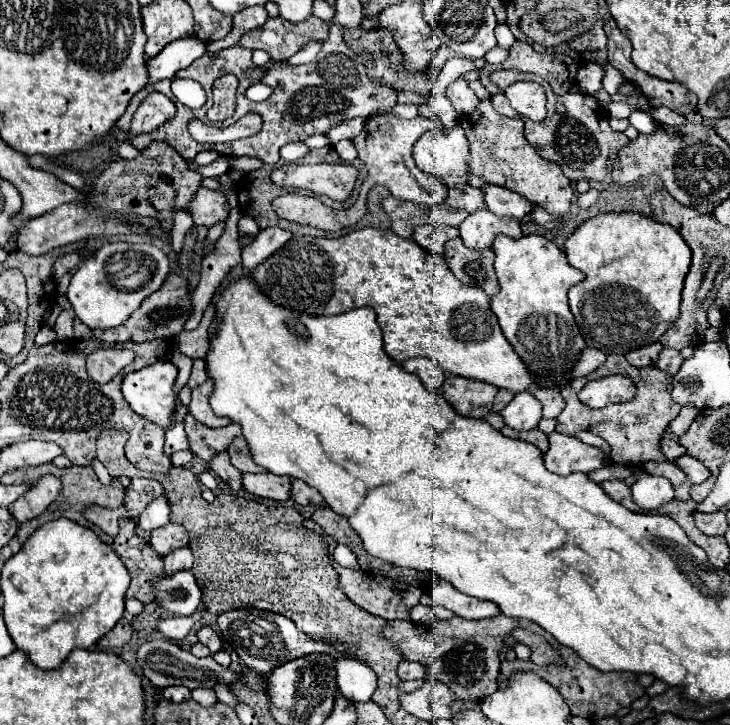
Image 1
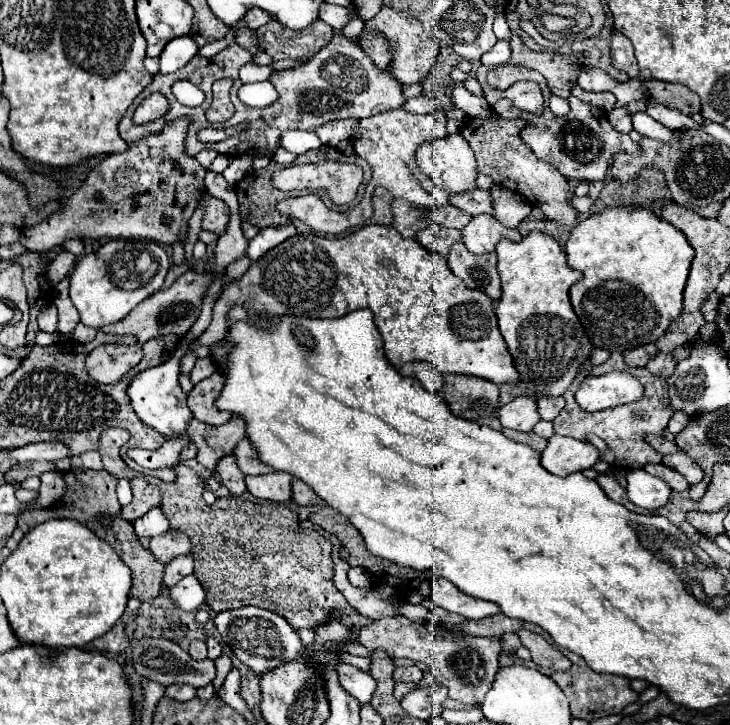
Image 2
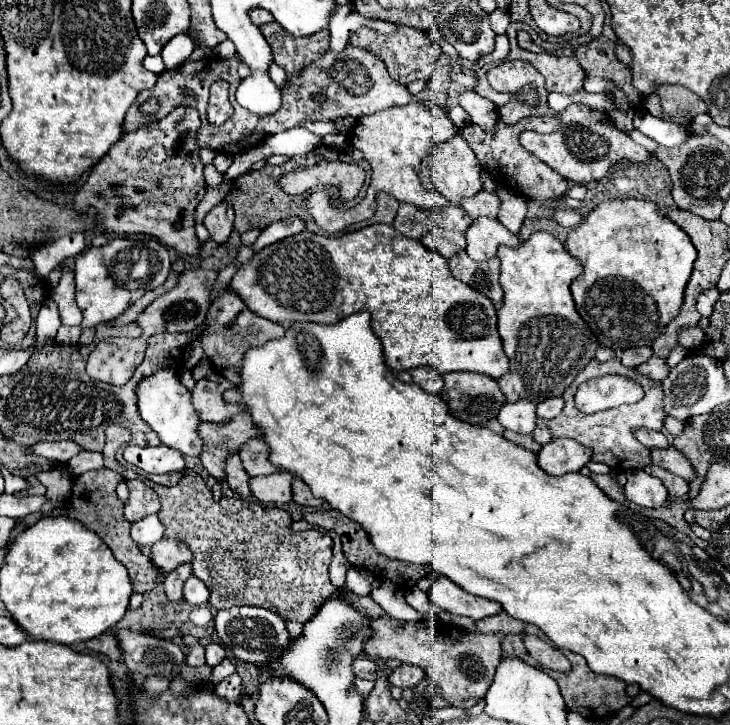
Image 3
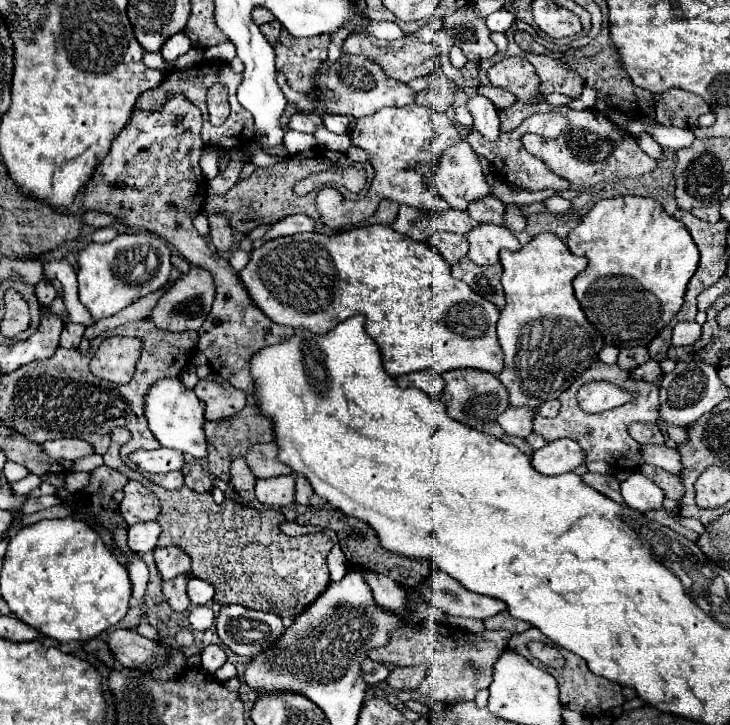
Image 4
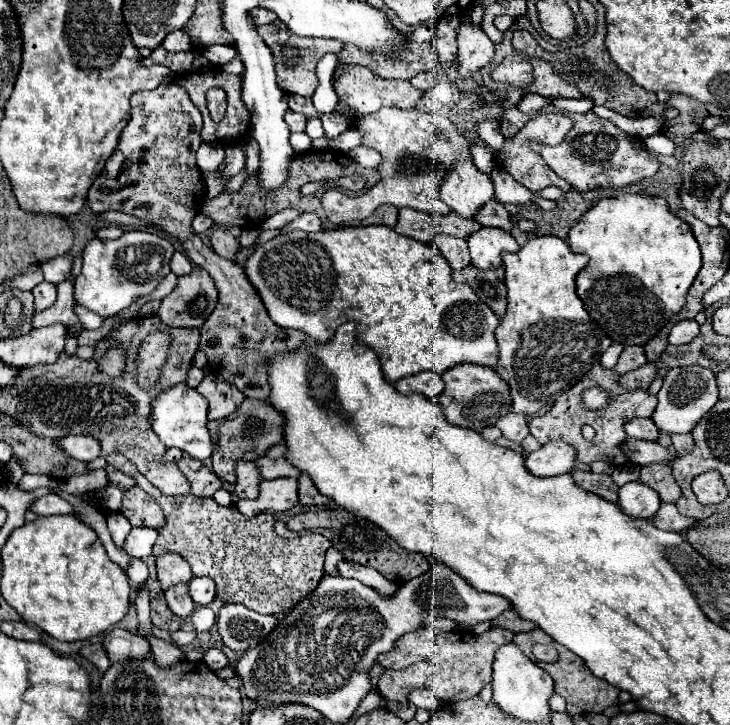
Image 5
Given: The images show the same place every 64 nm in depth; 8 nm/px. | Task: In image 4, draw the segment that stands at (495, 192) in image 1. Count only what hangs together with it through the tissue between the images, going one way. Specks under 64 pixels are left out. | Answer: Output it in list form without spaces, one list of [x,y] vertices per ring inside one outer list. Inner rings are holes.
[[[506,204],[504,212],[504,226],[508,226],[512,232],[522,232],[526,226],[526,218],[518,204]]]

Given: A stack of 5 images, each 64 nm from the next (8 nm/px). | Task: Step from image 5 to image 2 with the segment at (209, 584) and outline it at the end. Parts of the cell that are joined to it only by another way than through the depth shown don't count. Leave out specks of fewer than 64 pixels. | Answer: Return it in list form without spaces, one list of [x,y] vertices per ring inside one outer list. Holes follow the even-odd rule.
[[[184,576],[184,580],[180,580],[180,584],[176,584],[176,588],[166,588],[166,594],[170,596],[170,600],[186,610],[186,612],[194,612],[204,604],[204,588],[200,586],[200,582],[196,580],[196,576]]]

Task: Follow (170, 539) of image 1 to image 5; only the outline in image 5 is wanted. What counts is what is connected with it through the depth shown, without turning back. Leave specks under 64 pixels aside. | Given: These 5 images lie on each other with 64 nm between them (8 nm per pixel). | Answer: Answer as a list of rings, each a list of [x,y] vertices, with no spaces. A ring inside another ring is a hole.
[[[160,554],[156,558],[156,566],[158,566],[158,582],[164,590],[178,582],[192,580],[190,564],[180,554]]]

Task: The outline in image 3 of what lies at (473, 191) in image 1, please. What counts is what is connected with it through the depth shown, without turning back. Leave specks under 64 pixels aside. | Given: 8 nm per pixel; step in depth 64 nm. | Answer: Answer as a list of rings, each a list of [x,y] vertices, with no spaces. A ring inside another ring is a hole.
[[[482,190],[478,196],[470,196],[468,200],[460,200],[460,208],[464,208],[470,218],[480,218],[480,216],[496,218],[498,204],[500,204],[498,196],[486,190]]]

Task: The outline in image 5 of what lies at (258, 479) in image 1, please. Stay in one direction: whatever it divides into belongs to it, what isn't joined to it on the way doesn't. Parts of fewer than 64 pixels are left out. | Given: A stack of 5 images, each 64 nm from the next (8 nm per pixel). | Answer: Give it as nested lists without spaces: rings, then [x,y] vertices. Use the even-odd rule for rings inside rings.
[[[276,478],[262,480],[256,500],[240,499],[235,504],[238,510],[246,516],[260,514],[262,510],[282,512],[290,510],[298,502],[298,480],[296,478]]]

